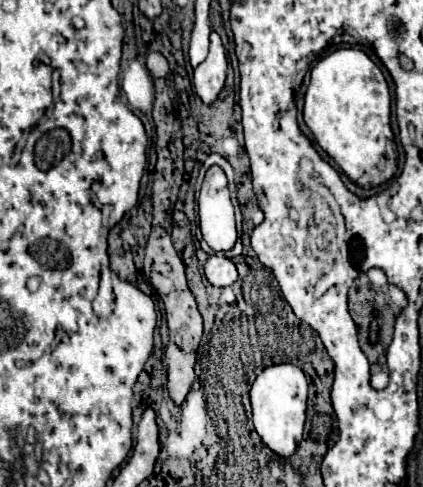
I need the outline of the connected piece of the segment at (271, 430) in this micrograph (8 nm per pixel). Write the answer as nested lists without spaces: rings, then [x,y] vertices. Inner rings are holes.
[[[274,364],[270,368],[264,368],[250,390],[250,402],[252,402],[252,420],[254,428],[260,434],[262,442],[278,456],[292,456],[294,446],[288,447],[288,443],[298,444],[302,440],[304,420],[306,420],[306,398],[308,398],[308,382],[302,370],[294,364]]]

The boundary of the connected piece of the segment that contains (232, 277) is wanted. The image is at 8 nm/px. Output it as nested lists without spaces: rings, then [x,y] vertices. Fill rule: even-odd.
[[[216,254],[208,256],[208,260],[204,264],[204,274],[206,274],[208,282],[212,286],[218,286],[218,288],[232,286],[238,278],[238,272],[236,272],[236,266],[232,264],[232,260],[218,258]]]

